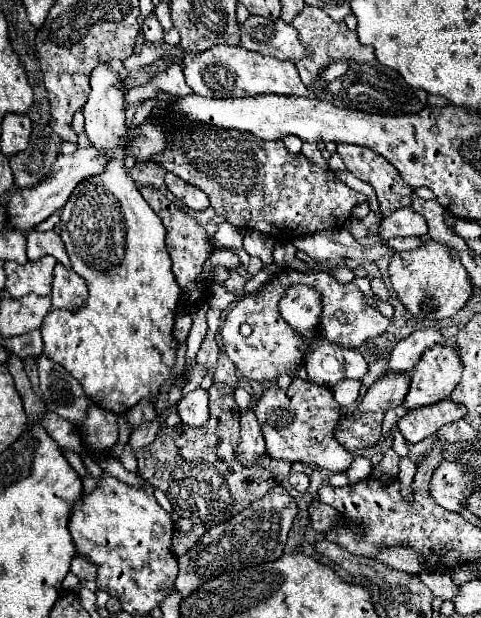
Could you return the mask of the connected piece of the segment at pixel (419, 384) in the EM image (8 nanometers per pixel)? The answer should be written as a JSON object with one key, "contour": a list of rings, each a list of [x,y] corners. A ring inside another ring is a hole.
{"contour":[[[435,345],[431,349],[427,349],[423,355],[421,355],[421,361],[417,363],[417,367],[413,369],[413,377],[411,377],[411,387],[409,387],[409,393],[405,397],[405,401],[395,407],[395,409],[389,409],[385,413],[385,419],[383,419],[383,439],[391,435],[391,429],[397,425],[397,421],[409,411],[409,409],[417,409],[417,407],[423,407],[423,405],[433,405],[433,403],[439,403],[443,399],[447,399],[451,395],[451,391],[455,389],[455,385],[459,383],[459,377],[461,377],[461,371],[463,371],[463,363],[457,355],[457,349],[453,347],[447,347],[447,345]]]}

